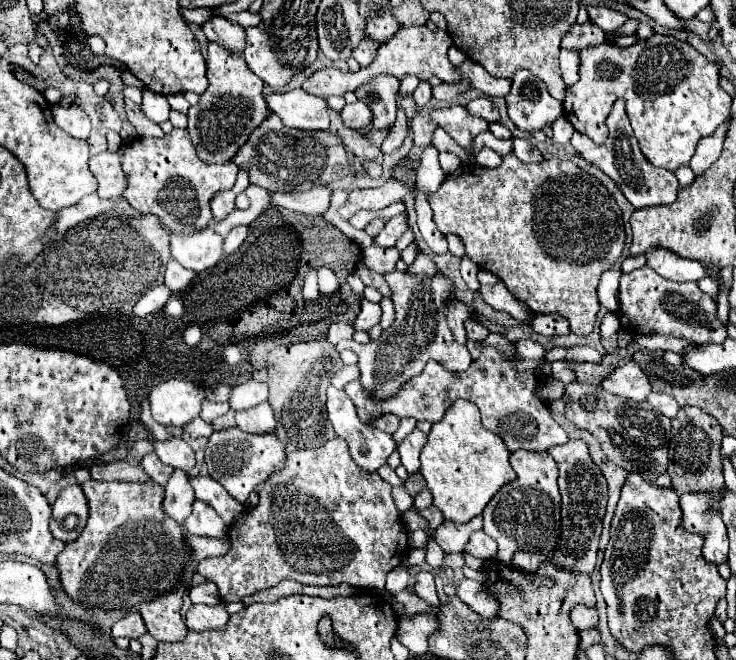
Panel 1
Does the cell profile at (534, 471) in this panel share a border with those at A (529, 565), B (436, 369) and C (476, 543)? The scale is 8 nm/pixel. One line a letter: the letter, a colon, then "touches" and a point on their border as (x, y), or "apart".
A: touches (527, 551)
B: touches (529, 451)
C: touches (489, 535)

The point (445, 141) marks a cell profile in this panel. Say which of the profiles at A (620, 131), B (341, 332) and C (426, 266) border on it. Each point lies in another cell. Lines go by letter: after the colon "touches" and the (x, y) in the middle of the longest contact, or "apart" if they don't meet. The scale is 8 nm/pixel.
A: apart
B: apart
C: apart

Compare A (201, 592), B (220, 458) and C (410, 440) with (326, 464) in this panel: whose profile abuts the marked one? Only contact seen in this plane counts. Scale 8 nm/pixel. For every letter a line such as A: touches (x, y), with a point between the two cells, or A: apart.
A: touches (216, 587)
B: touches (274, 472)
C: apart

